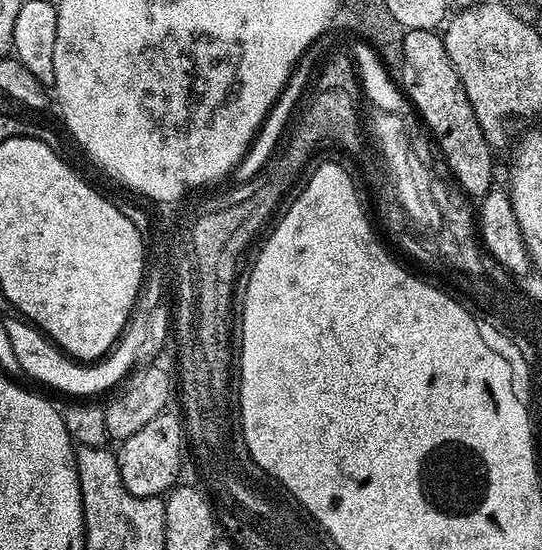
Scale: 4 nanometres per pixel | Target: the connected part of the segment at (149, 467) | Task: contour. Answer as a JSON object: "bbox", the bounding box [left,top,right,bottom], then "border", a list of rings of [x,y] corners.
{"bbox":[117,411,185,497],"border":[[[168,411],[157,415],[137,435],[129,435],[118,446],[117,456],[119,470],[125,487],[138,497],[157,497],[166,494],[180,480],[179,464],[181,463],[182,433],[185,425],[182,420]]]}

